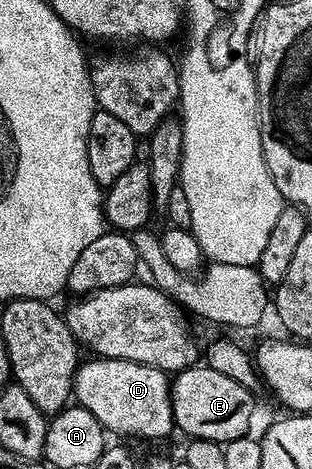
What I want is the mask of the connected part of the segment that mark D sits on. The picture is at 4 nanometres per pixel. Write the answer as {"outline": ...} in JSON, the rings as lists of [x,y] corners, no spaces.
{"outline":[[[90,358],[90,363],[82,362],[73,378],[73,399],[76,406],[92,413],[99,425],[104,427],[110,436],[130,435],[133,439],[165,439],[174,434],[173,392],[171,379],[166,372],[155,369],[151,365],[143,365],[126,359]]]}

